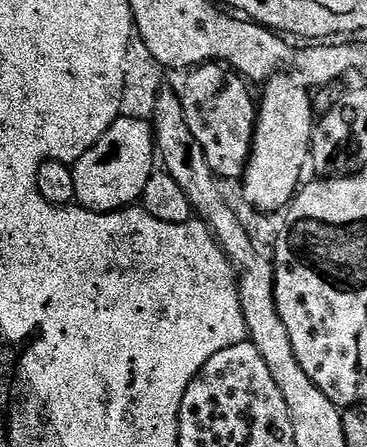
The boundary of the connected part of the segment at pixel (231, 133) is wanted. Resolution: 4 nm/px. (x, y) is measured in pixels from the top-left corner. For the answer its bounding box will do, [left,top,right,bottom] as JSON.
[178,62,258,181]

